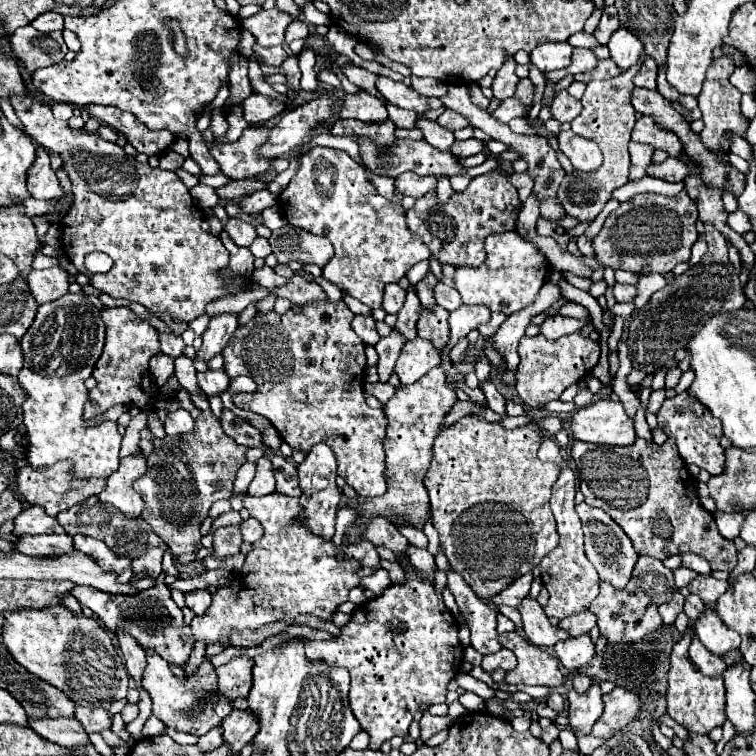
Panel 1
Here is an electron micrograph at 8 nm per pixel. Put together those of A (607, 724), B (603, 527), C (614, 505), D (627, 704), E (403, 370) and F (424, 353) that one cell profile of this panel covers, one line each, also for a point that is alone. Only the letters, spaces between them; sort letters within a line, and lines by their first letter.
A D
B
C
E F

